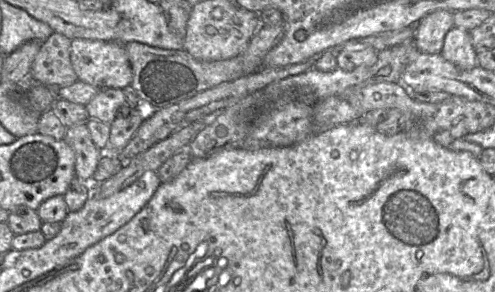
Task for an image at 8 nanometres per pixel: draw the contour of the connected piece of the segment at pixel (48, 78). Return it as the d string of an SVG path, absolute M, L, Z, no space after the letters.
M56 32L42 42L32 65L30 80L53 89L77 82L78 77L71 64L71 42Z

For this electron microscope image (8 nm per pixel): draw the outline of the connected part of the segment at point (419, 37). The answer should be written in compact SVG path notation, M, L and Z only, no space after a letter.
M438 10L423 17L415 26L414 45L425 54L439 54L444 39L454 27L454 12Z

